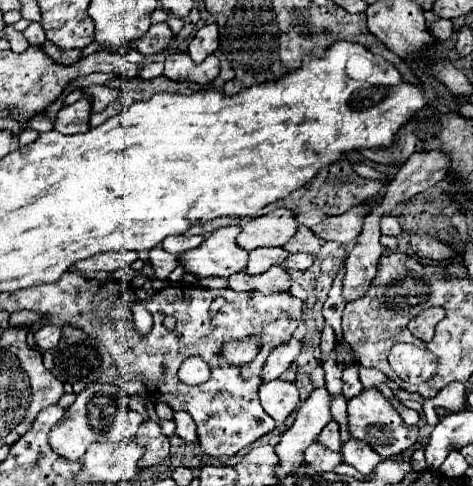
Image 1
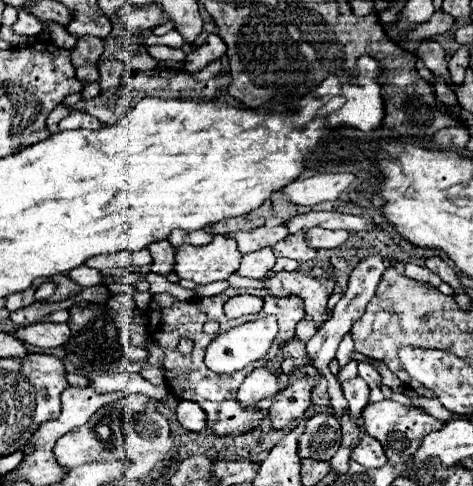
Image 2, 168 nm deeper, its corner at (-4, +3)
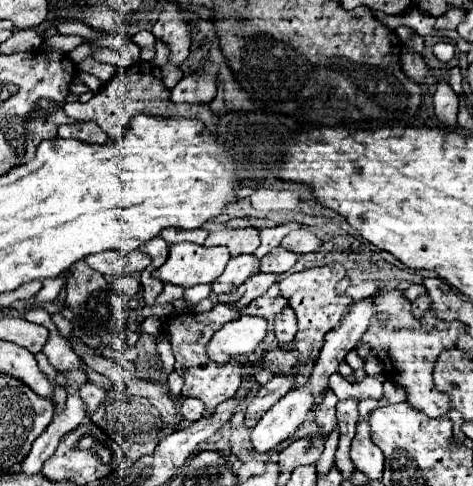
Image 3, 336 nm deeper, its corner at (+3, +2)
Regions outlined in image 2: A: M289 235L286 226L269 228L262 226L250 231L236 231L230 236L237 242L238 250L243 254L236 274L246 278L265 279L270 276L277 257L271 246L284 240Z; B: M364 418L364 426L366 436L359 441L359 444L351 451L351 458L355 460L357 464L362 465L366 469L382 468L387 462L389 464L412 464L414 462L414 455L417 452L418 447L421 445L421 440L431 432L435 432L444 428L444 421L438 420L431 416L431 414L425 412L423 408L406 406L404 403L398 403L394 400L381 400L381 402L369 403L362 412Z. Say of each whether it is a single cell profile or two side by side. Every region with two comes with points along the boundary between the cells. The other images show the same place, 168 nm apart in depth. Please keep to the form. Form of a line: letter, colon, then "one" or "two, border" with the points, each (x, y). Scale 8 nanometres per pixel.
A: two, border (270, 247), (262, 247), (259, 250), (246, 252), (243, 255)
B: two, border (366, 435), (371, 435), (381, 444), (388, 461)

